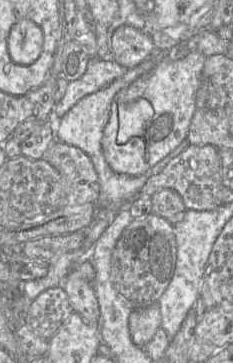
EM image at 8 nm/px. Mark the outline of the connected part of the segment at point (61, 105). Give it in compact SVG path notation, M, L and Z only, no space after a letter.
M91 58L85 73L68 83L63 98L54 103L54 116L63 117L80 99L110 85L128 69L112 58Z

